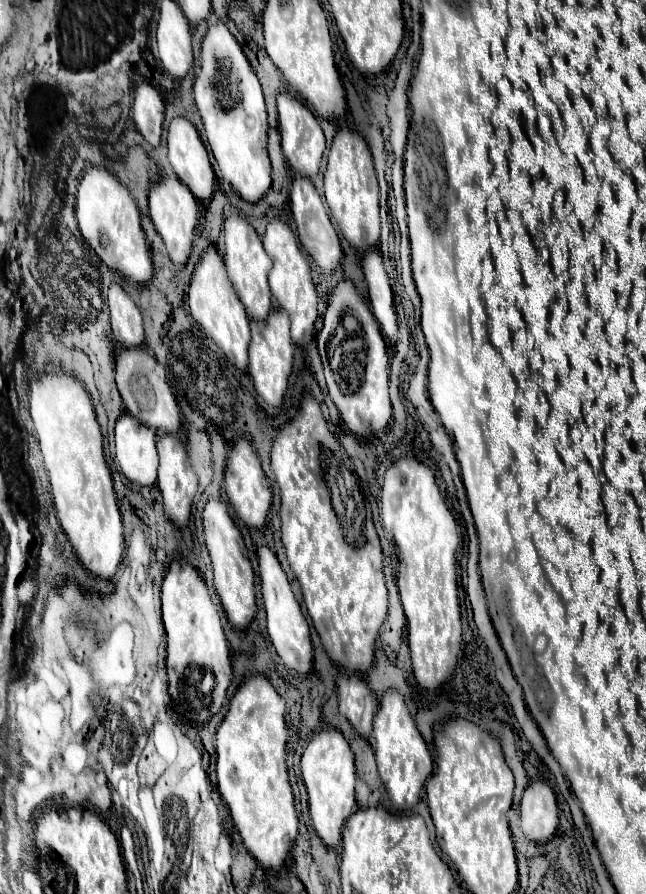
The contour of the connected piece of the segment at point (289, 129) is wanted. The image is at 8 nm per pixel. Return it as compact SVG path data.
M282 91L278 95L278 113L280 113L278 127L280 127L280 135L282 135L282 151L284 151L284 157L290 165L290 169L302 177L312 179L318 173L320 161L324 155L324 133L322 133L322 127L320 127L316 115L288 91Z

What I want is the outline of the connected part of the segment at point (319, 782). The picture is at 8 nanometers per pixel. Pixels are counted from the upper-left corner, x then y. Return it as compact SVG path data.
M324 727L322 731L316 731L310 735L310 741L302 753L302 779L308 789L308 807L310 807L310 817L316 833L328 847L338 847L342 827L356 805L354 755L340 731L332 727Z

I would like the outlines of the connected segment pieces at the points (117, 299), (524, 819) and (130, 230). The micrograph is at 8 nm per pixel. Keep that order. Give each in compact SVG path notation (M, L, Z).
M112 283L108 289L108 307L112 321L112 335L124 347L140 347L144 343L142 315L132 297L120 283Z
M538 779L532 781L520 803L520 829L532 841L548 841L558 827L558 801L552 787Z
M90 165L82 173L76 193L76 219L82 237L110 269L120 271L128 281L136 283L146 283L152 277L152 259L140 225L138 205L118 177L106 167Z

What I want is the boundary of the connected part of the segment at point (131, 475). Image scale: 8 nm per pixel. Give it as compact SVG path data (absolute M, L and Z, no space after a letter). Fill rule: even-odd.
M124 413L116 423L116 461L132 483L152 487L158 471L156 431Z

